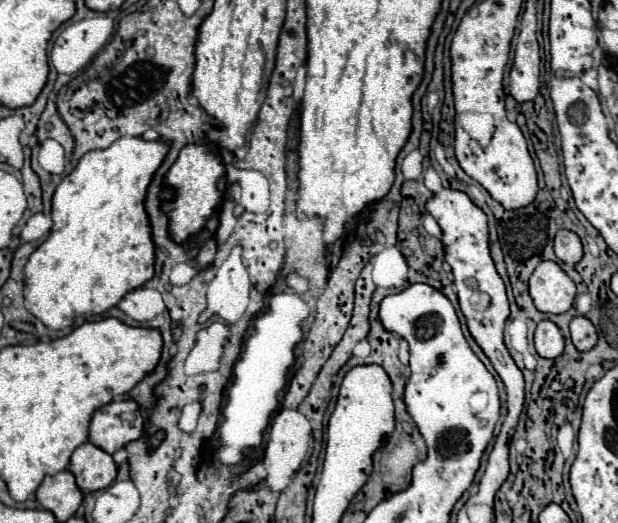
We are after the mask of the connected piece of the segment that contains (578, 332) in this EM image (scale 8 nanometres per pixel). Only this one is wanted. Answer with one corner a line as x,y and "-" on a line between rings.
577,316
571,320
571,340
579,352
587,352
597,344
595,326
585,318

